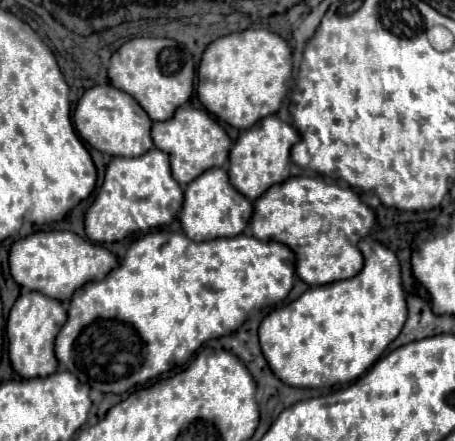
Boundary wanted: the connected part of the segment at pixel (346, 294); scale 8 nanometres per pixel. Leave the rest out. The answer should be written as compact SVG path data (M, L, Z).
M373 238L359 242L363 268L349 280L313 286L297 300L271 310L259 324L259 344L279 380L297 388L347 384L371 368L393 342L405 320L407 304L397 256Z

